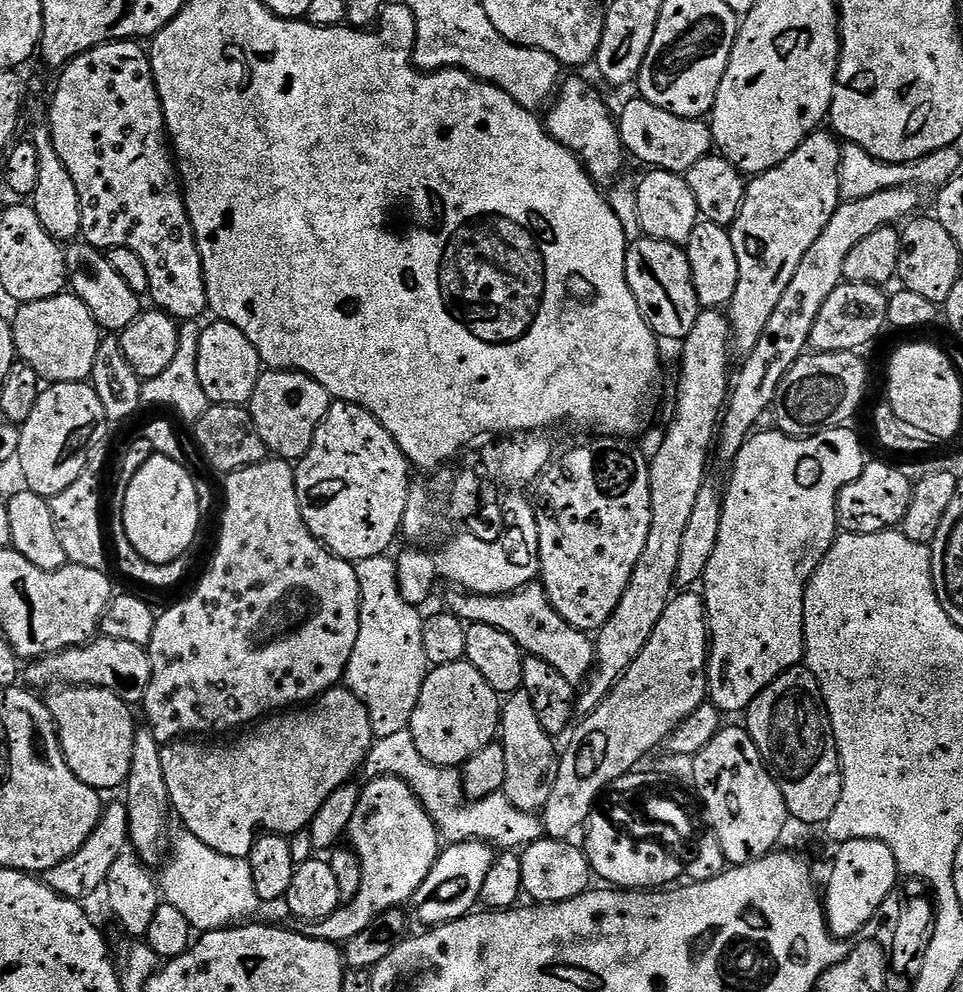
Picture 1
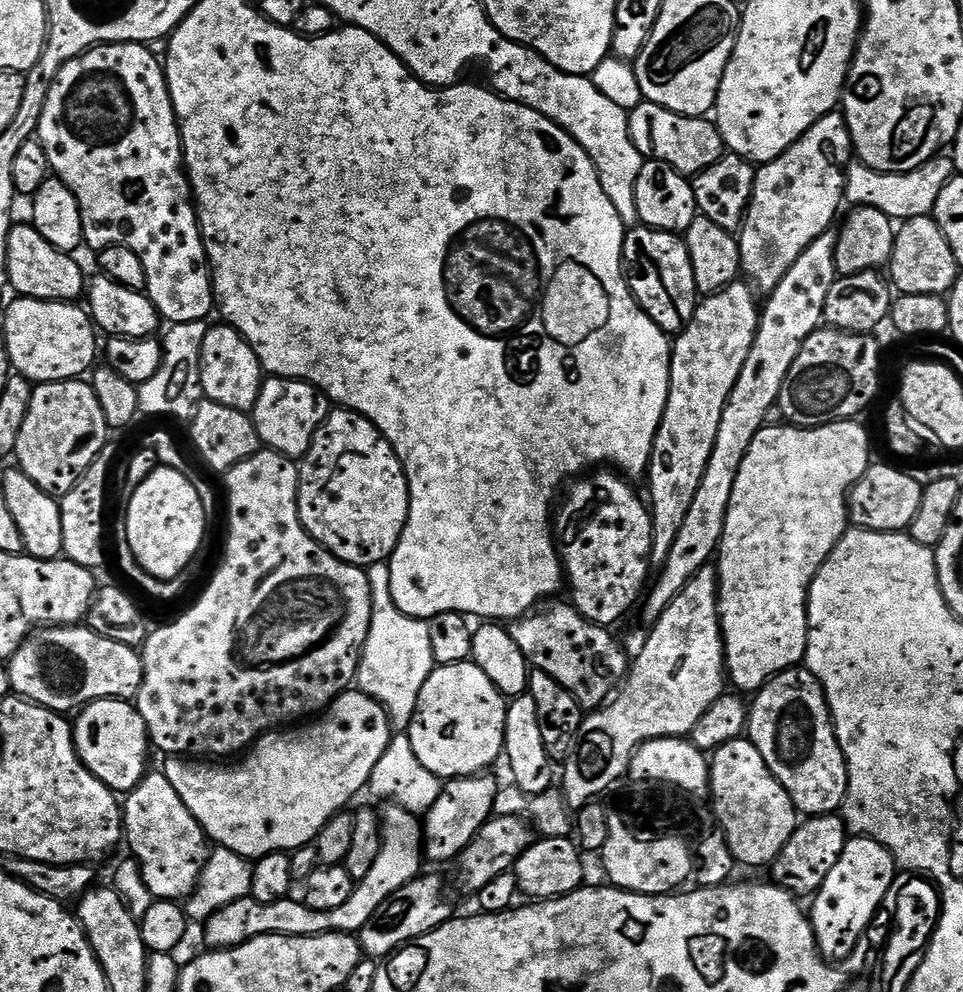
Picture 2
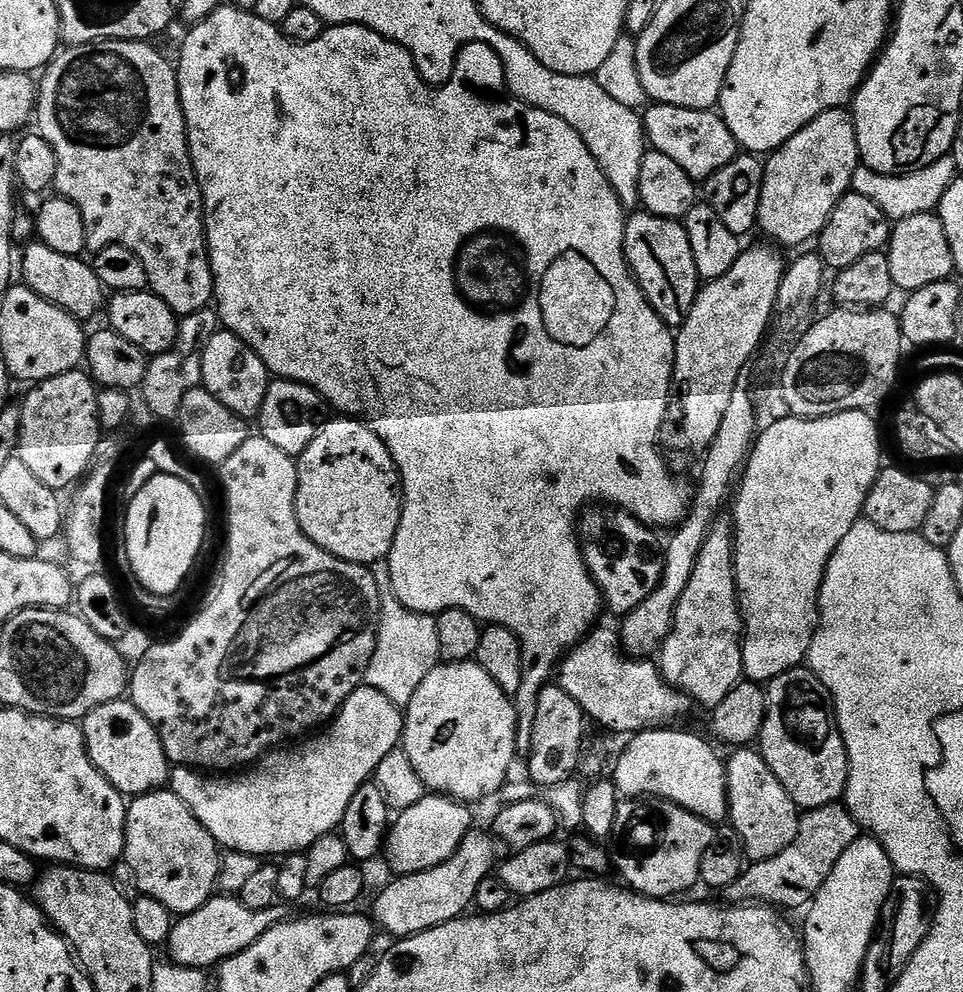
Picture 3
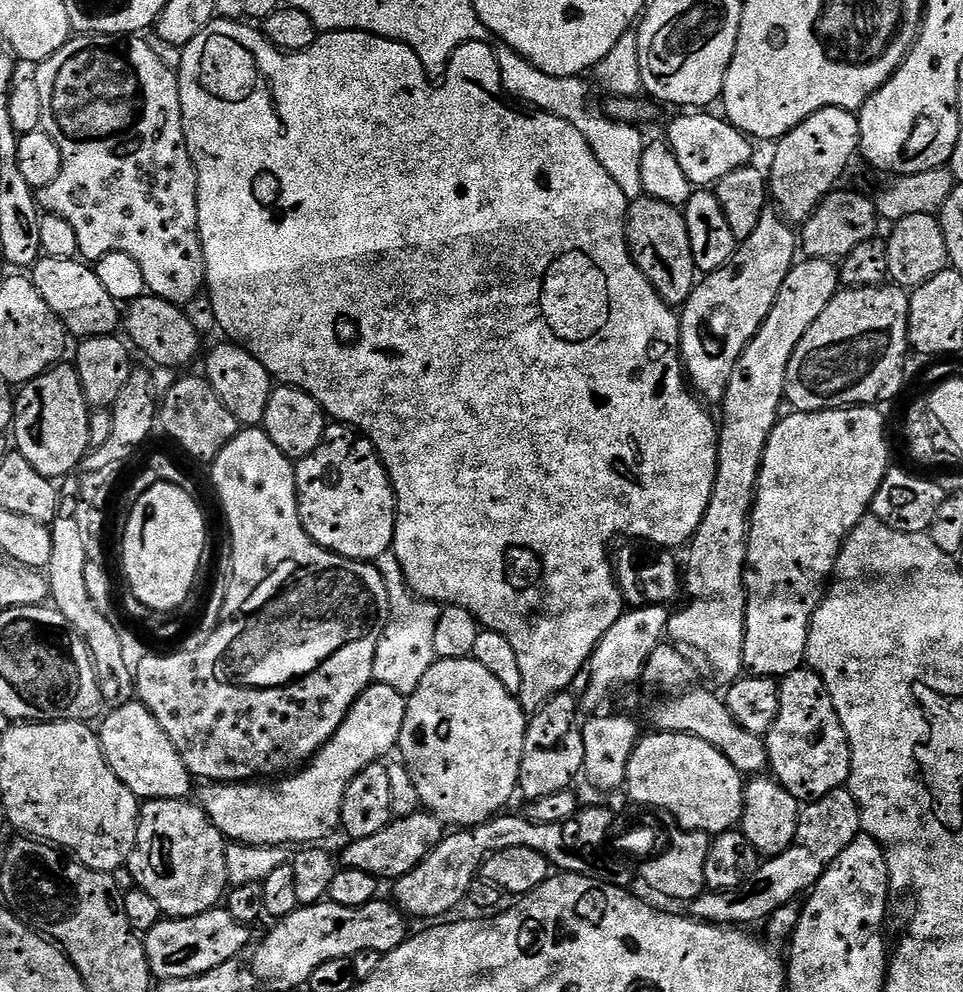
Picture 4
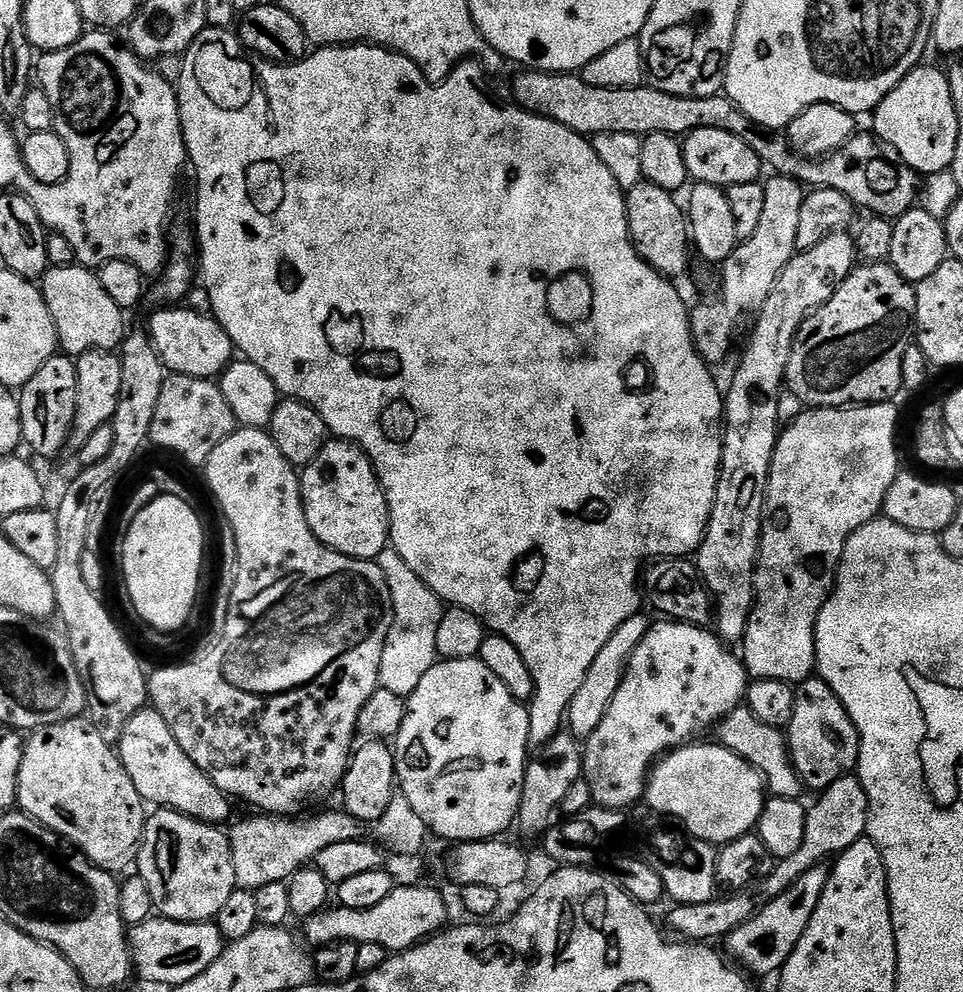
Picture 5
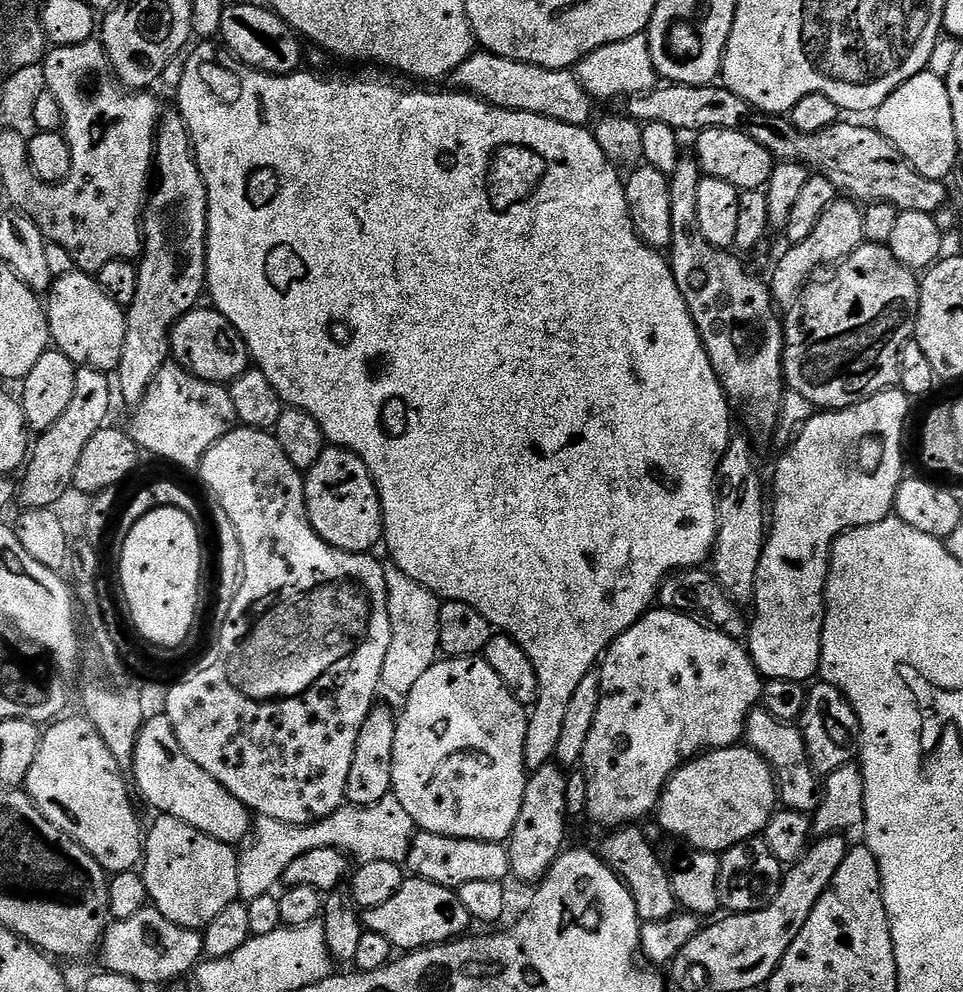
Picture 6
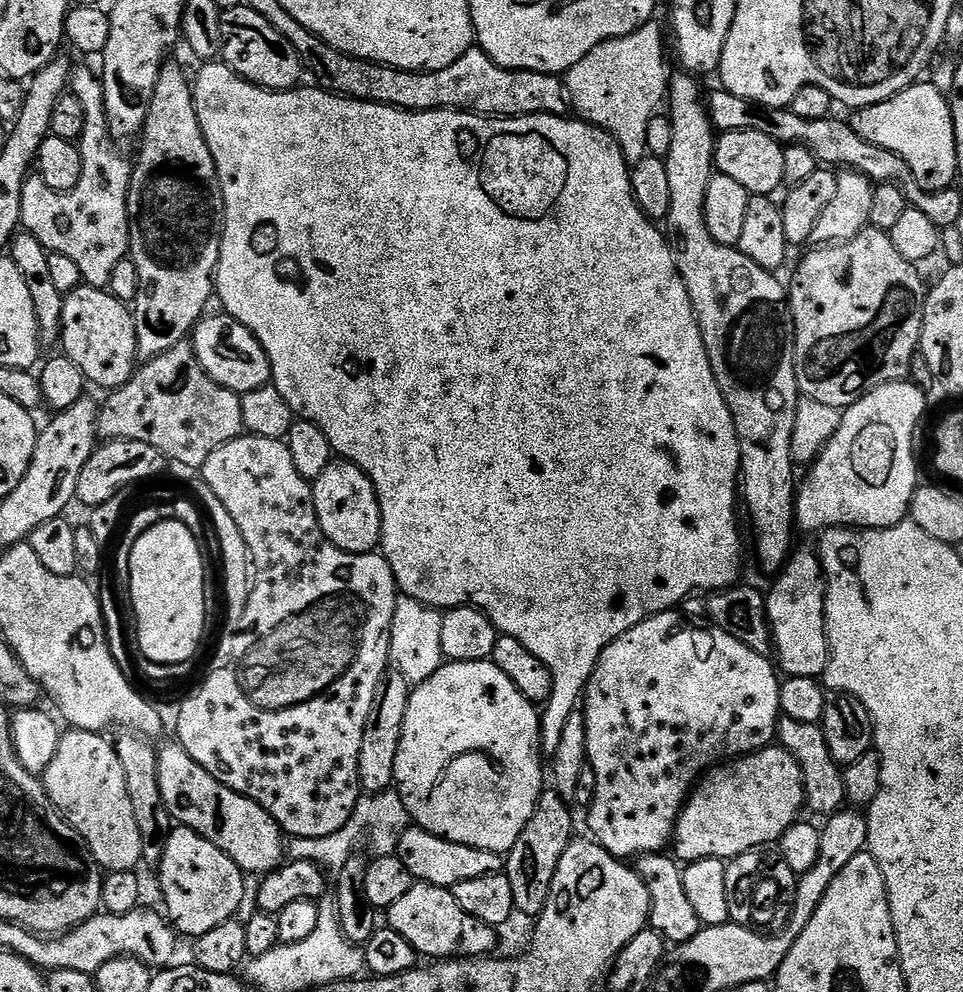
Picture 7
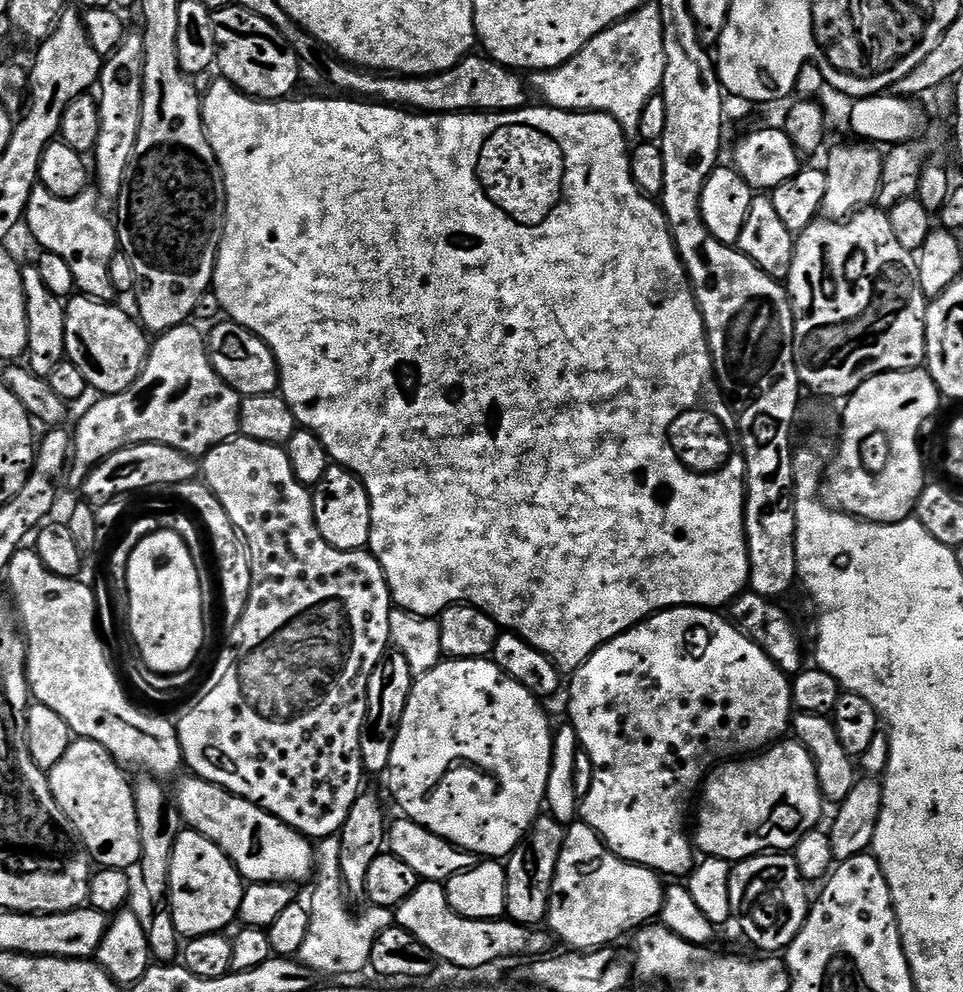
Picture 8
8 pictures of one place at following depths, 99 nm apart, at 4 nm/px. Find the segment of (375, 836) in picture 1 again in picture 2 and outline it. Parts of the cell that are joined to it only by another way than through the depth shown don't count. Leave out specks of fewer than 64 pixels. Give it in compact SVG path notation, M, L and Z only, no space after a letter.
M389 803L382 812L380 822L380 853L374 858L374 866L370 866L370 874L362 878L356 888L346 898L343 906L329 912L310 912L302 910L299 903L291 904L291 899L285 898L279 904L263 904L254 899L239 900L229 904L219 905L216 912L208 920L204 928L204 940L209 949L237 948L247 940L259 936L317 936L327 932L359 933L361 928L370 922L374 910L382 906L394 894L394 890L402 890L406 882L421 875L420 860L424 847L424 830L421 821L402 806Z

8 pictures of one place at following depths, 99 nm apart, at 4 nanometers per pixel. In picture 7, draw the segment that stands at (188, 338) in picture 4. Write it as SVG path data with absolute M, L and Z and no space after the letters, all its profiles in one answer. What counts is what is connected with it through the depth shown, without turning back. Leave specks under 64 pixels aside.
M205 315L190 336L192 349L196 352L202 370L206 370L206 374L214 382L218 382L218 386L237 394L258 390L269 384L272 378L272 363L266 350L262 350L258 338L232 316L219 315Z

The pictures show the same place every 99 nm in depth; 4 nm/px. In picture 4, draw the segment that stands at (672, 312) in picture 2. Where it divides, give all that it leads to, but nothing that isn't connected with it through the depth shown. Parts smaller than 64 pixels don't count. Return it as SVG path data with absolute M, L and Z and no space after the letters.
M639 196L628 205L626 221L628 253L642 270L644 277L665 302L682 306L698 283L698 269L690 250L690 234L686 230L683 211L677 205L658 202L653 196Z

